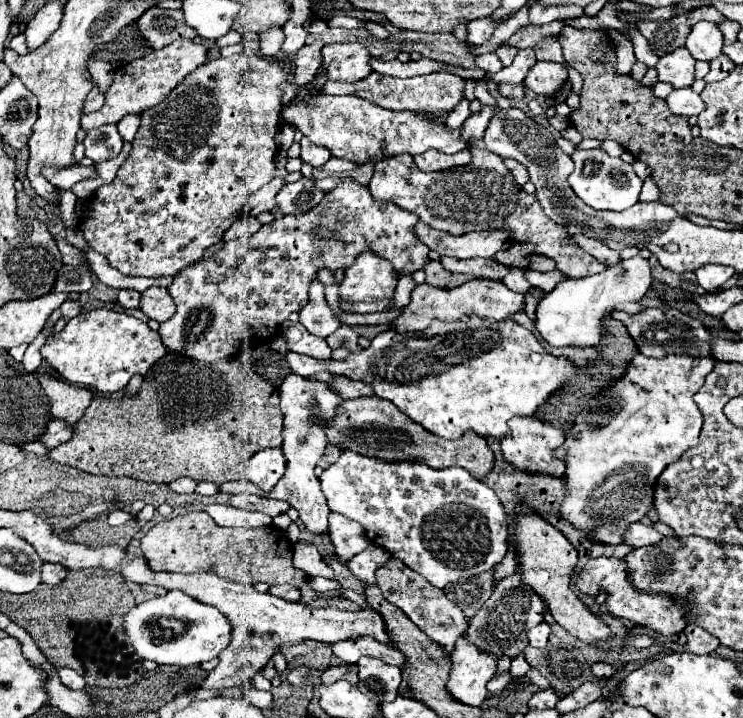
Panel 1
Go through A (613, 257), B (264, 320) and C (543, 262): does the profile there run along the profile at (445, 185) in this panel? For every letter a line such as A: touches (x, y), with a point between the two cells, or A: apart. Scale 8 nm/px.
A: touches (588, 252)
B: touches (393, 203)
C: touches (547, 256)

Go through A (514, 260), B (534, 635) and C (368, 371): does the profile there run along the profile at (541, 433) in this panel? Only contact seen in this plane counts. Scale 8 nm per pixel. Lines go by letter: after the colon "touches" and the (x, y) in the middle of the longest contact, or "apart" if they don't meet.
A: apart
B: apart
C: touches (509, 426)

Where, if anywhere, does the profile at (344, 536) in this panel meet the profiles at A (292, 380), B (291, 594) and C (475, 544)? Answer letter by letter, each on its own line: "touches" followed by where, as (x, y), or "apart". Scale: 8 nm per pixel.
A: touches (327, 522)
B: apart
C: touches (356, 522)

